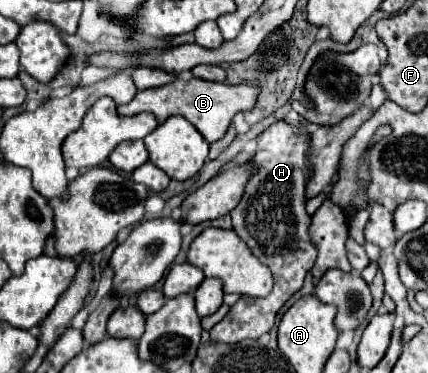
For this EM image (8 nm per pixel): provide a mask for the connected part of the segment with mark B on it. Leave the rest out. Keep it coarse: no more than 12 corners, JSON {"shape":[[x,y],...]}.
{"shape":[[175,79],[139,91],[119,115],[185,117],[209,141],[255,105],[255,85]]}

